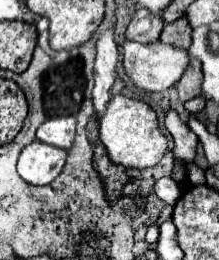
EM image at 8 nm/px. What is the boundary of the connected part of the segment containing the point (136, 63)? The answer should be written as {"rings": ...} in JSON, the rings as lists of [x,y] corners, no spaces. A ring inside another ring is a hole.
{"rings":[[[124,42],[124,70],[134,86],[148,92],[160,92],[174,86],[188,68],[188,52],[164,42],[138,44]]]}

